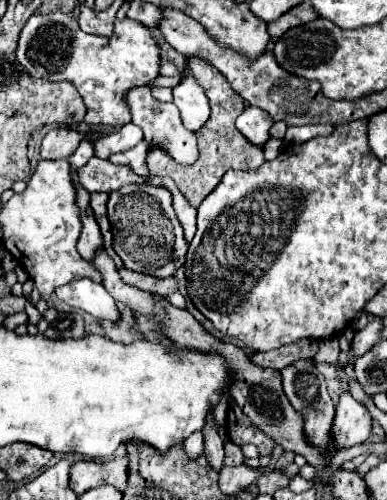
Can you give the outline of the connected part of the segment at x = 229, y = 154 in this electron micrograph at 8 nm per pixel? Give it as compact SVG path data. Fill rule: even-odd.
M191 58L191 72L195 74L197 82L203 86L209 104L211 104L211 116L205 124L205 128L201 128L201 132L197 132L197 142L199 142L199 158L195 164L183 166L177 164L167 152L163 152L157 146L151 146L149 154L147 154L147 168L151 174L155 176L169 176L175 180L177 188L181 190L181 194L187 198L187 202L197 208L213 190L215 186L221 182L223 174L229 168L239 168L239 170L255 170L265 162L263 156L263 148L255 148L255 144L249 144L241 132L237 132L235 128L235 118L243 112L245 104L241 100L241 96L237 96L233 92L233 88L229 86L229 82L225 80L225 76L213 68L207 60L201 58Z

